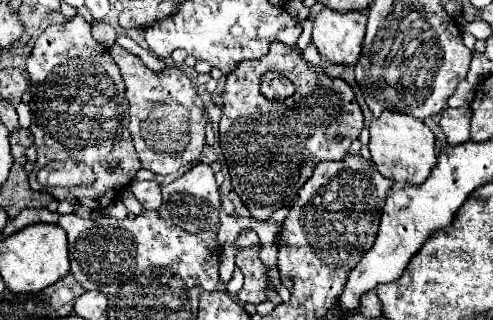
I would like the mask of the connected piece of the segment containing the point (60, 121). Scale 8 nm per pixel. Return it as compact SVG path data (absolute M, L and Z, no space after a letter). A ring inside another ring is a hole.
M76 16L64 24L48 26L26 62L30 78L30 108L34 146L38 148L38 160L30 172L30 188L50 192L56 200L68 200L72 204L106 208L120 190L140 170L138 154L128 134L128 102L124 98L124 82L116 62L108 56L108 48L100 46L92 34L90 24ZM54 160L84 160L94 168L96 182L80 188L48 188L36 182L36 174L42 166ZM110 162L118 162L116 172L108 172Z

